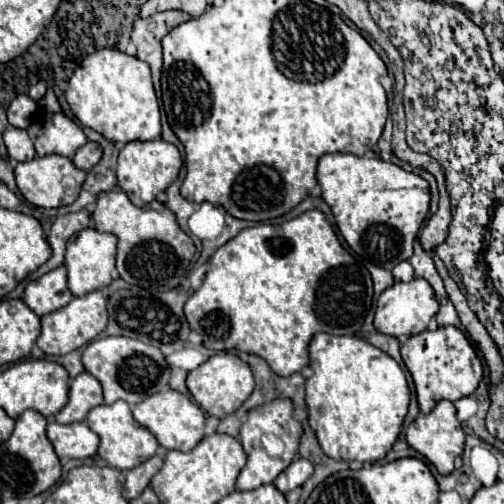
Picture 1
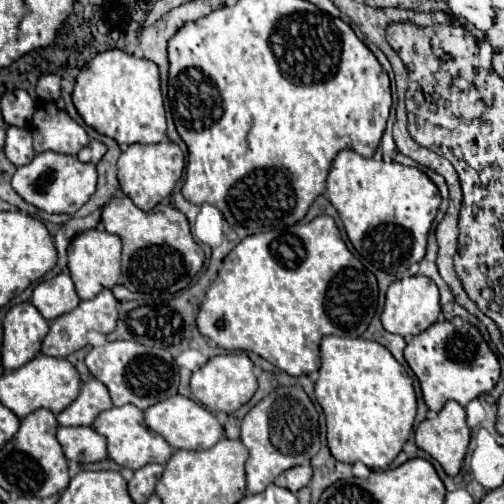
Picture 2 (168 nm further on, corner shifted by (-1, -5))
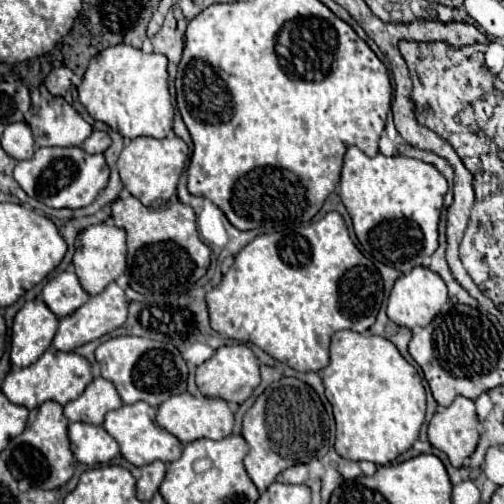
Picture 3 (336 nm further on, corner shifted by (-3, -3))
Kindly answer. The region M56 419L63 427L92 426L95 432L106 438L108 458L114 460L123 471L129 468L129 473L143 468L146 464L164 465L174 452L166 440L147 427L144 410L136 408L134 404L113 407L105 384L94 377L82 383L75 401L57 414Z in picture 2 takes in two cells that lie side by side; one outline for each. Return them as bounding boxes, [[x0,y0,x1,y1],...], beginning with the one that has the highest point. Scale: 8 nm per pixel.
[[56,377,113,427],[92,404,174,473]]

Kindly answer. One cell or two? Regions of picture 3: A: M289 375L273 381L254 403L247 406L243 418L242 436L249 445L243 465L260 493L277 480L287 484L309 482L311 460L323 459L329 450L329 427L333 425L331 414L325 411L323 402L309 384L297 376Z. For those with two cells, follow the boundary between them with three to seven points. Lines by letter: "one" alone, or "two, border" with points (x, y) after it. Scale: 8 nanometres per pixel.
A: two, border (308, 465), (302, 462), (290, 465), (278, 476), (279, 479)

